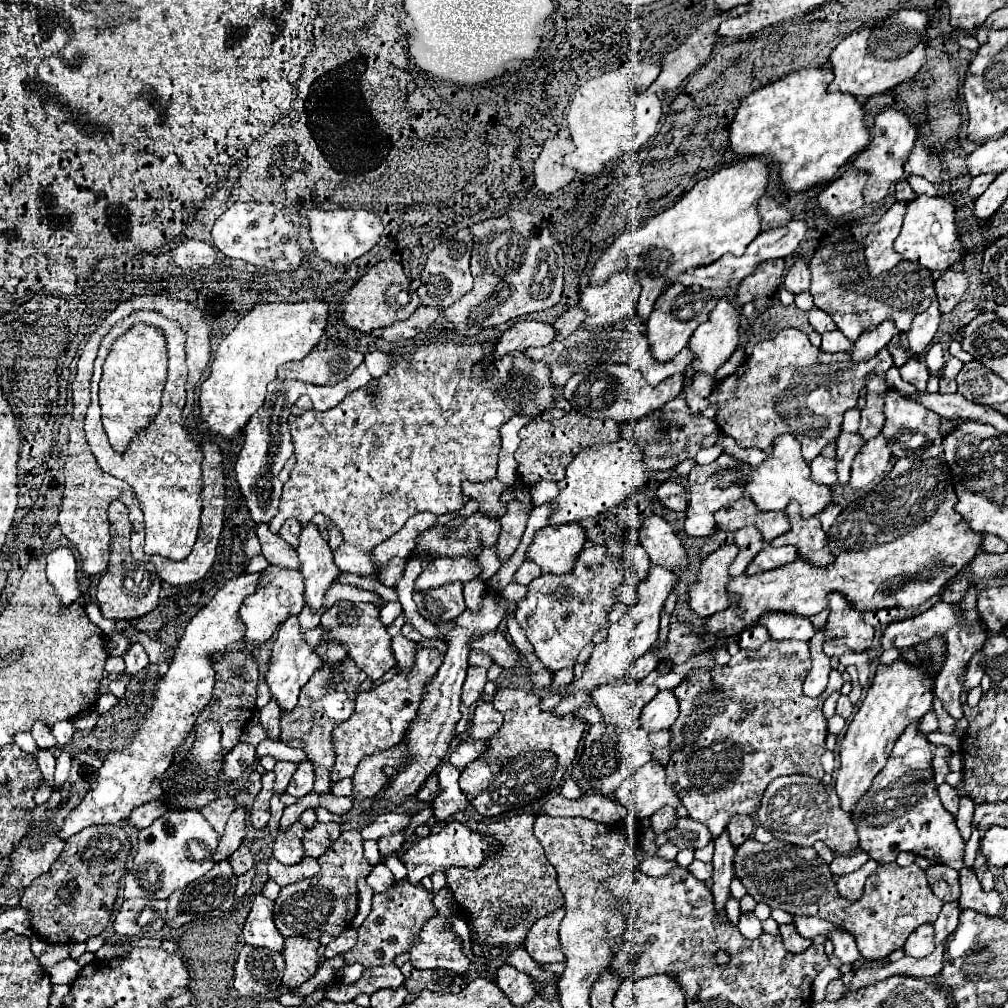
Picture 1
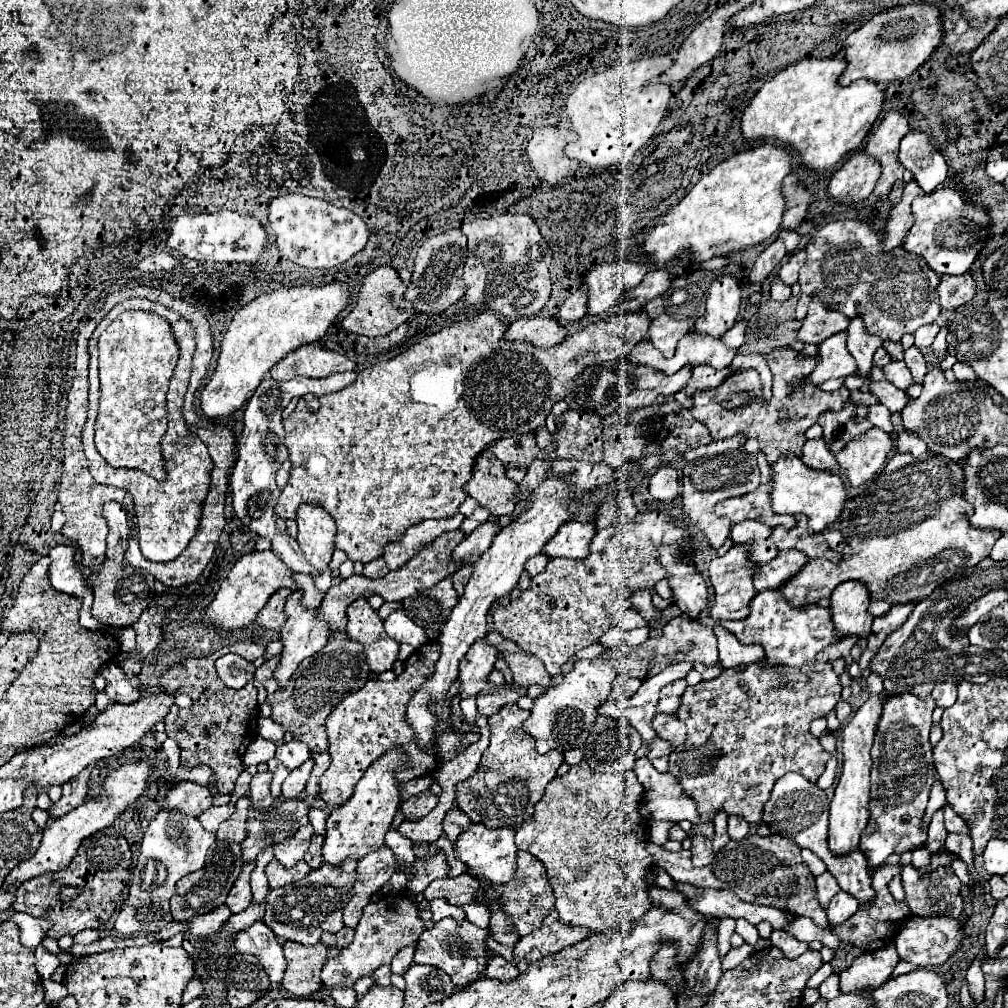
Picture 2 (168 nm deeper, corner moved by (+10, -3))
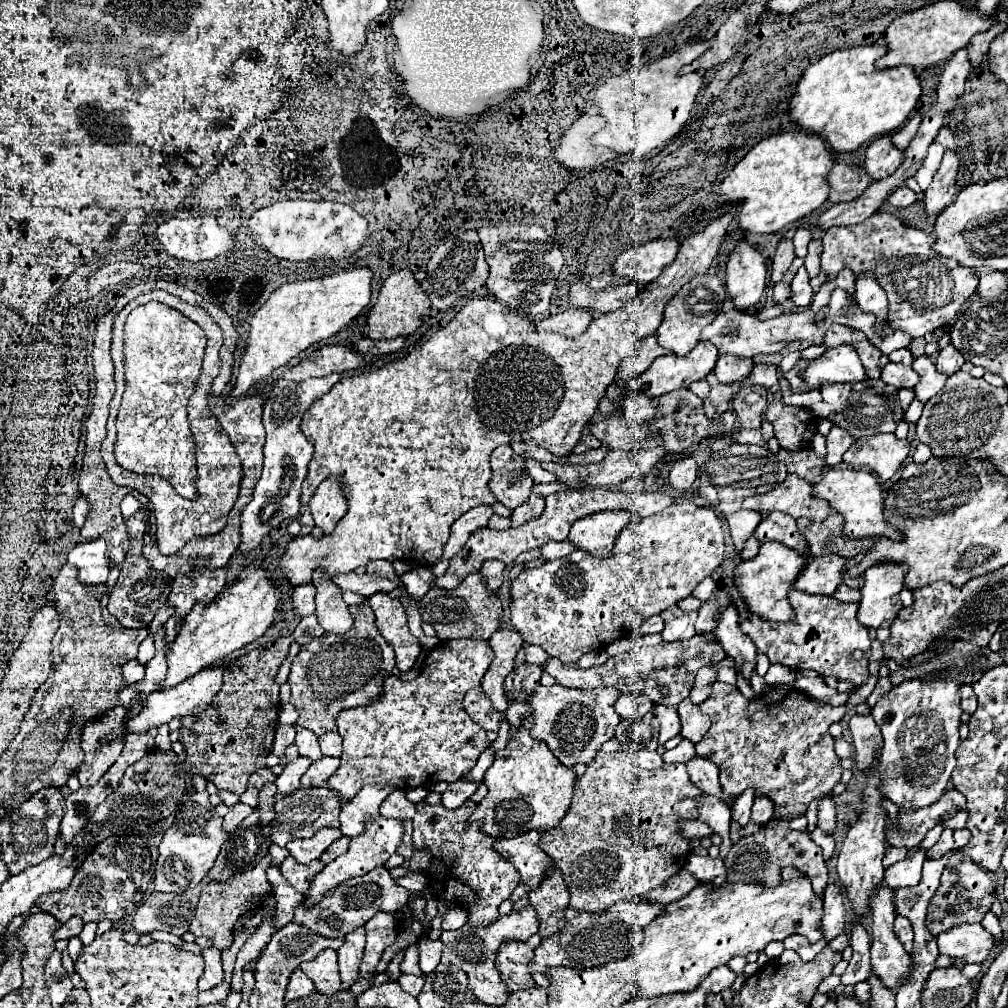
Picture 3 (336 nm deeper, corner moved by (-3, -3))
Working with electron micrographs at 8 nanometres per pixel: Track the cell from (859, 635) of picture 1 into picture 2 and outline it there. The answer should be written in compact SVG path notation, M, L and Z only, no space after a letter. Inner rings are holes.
M843 582L831 594L831 614L835 634L867 638L873 616L867 612L869 592L859 582Z

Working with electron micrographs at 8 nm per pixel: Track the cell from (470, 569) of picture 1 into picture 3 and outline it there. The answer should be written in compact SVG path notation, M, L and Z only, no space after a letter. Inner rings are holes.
M532 492L530 498L514 510L514 514L510 518L512 526L516 528L516 526L522 526L522 524L526 524L530 520L536 520L536 518L540 518L542 512L544 512L544 496Z

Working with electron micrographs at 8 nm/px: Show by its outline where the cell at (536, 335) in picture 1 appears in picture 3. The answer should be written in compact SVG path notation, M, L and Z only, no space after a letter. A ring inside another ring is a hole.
M566 310L562 314L556 314L556 316L550 316L542 322L536 324L538 330L548 330L548 332L560 332L564 336L580 336L582 332L586 332L586 328L590 326L590 322L594 320L592 312L588 310Z

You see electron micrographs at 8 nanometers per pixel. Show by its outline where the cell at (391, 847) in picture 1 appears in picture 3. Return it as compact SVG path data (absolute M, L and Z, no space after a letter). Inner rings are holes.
M364 926L346 934L346 944L338 950L338 964L340 964L340 982L342 990L348 990L360 978L360 962L364 956Z

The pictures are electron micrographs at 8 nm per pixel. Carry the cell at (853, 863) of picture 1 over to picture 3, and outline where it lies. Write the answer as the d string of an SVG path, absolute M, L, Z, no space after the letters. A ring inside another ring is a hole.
M834 884L826 886L826 890L824 890L824 914L822 914L822 922L820 922L826 942L844 934L846 910L844 910L842 898L844 898L844 894L840 892L838 886L834 886Z

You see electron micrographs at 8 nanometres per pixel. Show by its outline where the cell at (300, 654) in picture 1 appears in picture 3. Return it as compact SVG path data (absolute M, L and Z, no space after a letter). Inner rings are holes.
M316 570L312 582L316 586L316 616L320 626L334 634L348 632L354 624L354 618L348 612L348 604L342 600L342 588L322 570Z

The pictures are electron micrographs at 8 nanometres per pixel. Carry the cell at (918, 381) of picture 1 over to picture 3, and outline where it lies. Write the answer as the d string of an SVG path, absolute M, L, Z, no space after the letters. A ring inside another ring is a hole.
M888 362L882 368L882 380L896 388L914 388L918 382L918 374L910 366Z

